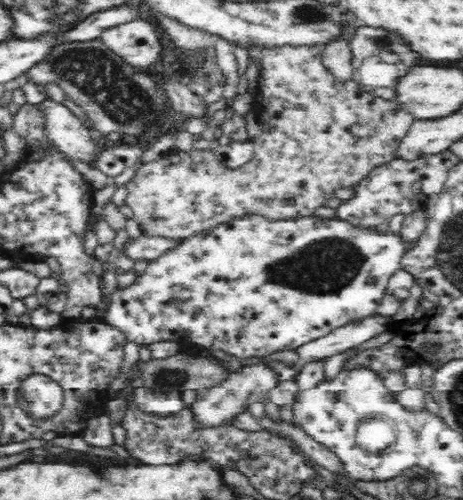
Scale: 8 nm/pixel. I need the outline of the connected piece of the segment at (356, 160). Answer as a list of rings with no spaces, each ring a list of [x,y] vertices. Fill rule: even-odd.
[[[310,43],[305,45],[281,44],[275,47],[264,47],[262,49],[261,62],[262,76],[264,77],[264,85],[260,89],[262,94],[262,113],[260,126],[261,134],[252,139],[254,143],[253,159],[240,168],[231,169],[225,167],[215,159],[212,149],[194,149],[192,152],[180,152],[171,149],[156,162],[144,163],[135,176],[131,176],[130,180],[125,184],[127,197],[125,204],[130,206],[133,212],[133,219],[139,224],[142,230],[141,234],[153,237],[174,237],[184,240],[186,237],[195,235],[197,232],[214,228],[217,224],[229,221],[232,217],[243,215],[244,213],[262,213],[270,220],[296,220],[311,216],[315,208],[325,205],[326,200],[334,197],[334,192],[339,188],[348,188],[358,184],[373,168],[386,164],[395,159],[395,150],[400,146],[402,137],[415,120],[410,112],[398,106],[396,100],[386,100],[376,97],[374,93],[366,92],[359,87],[358,83],[348,80],[346,83],[338,82],[335,76],[326,68],[322,62],[324,55],[324,43]]]

